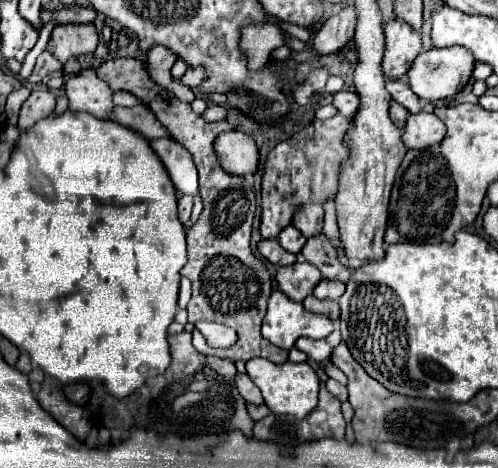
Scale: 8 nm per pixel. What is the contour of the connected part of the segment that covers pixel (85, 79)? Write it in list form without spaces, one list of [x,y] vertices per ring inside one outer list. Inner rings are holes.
[[[87,67],[79,75],[69,77],[65,83],[65,93],[69,99],[69,109],[73,111],[87,111],[101,119],[111,115],[113,91],[103,79],[97,77],[93,67]]]

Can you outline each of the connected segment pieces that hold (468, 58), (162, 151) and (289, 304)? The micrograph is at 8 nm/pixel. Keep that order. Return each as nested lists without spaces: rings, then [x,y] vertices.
[[[447,47],[447,49],[429,49],[413,61],[411,69],[407,71],[409,87],[413,93],[423,101],[441,101],[457,95],[469,81],[473,73],[475,59],[465,47]]]
[[[171,137],[155,139],[155,141],[151,141],[151,147],[159,155],[163,165],[167,167],[175,189],[181,195],[193,195],[199,203],[199,197],[197,197],[197,169],[195,169],[195,163],[193,163],[189,151],[183,145],[179,145],[177,141],[173,141]]]
[[[281,291],[269,297],[267,315],[263,319],[263,337],[281,349],[291,349],[299,337],[323,339],[335,329],[335,323],[319,313],[311,313],[303,303],[291,301]]]

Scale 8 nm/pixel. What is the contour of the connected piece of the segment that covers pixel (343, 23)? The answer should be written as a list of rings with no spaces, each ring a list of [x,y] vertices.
[[[349,5],[347,9],[339,11],[337,15],[329,17],[321,29],[317,29],[315,37],[309,43],[309,49],[313,49],[319,55],[331,55],[343,49],[343,45],[353,39],[353,31],[355,31],[355,7]]]

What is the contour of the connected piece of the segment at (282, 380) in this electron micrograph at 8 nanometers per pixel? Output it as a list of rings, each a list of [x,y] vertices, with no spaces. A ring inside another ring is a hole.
[[[251,359],[247,363],[247,375],[261,389],[265,405],[277,415],[293,415],[297,419],[303,419],[317,407],[319,379],[317,373],[307,363],[285,361],[283,365],[275,365],[267,359]]]

